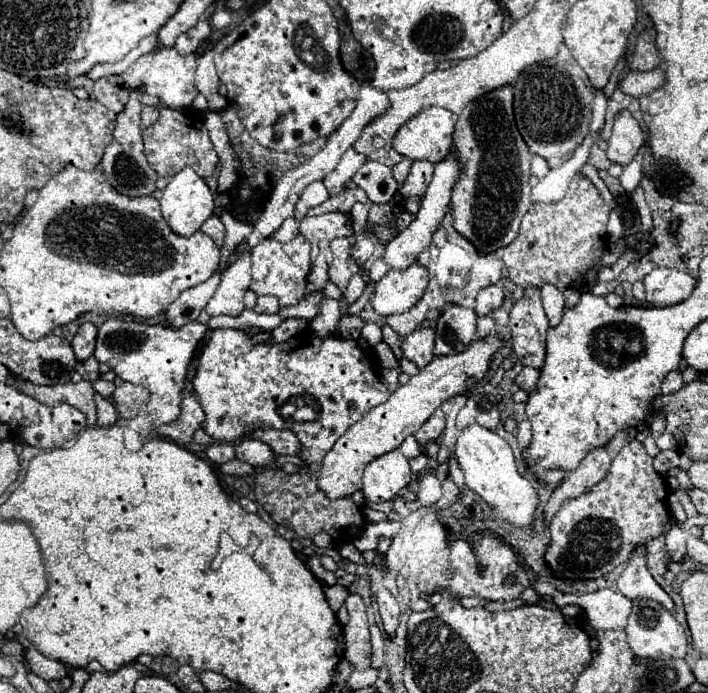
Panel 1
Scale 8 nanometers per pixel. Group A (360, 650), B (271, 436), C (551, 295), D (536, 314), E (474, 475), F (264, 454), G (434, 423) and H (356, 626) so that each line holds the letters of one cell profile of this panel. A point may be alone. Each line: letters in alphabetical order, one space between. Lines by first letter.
A H
B
C
D
E
F
G

